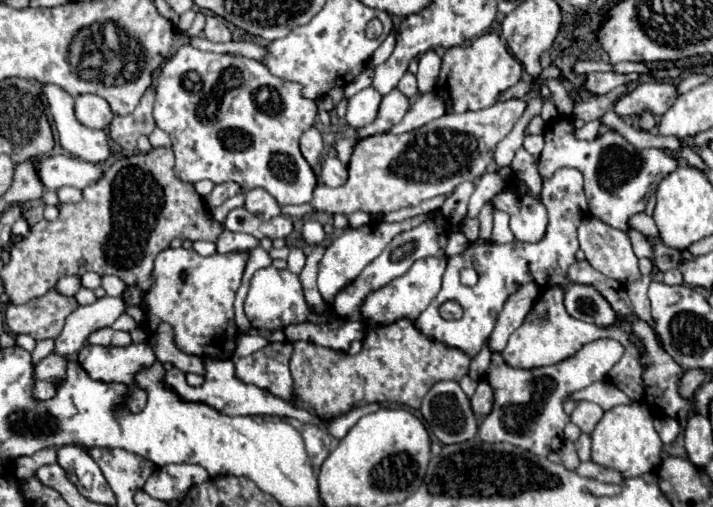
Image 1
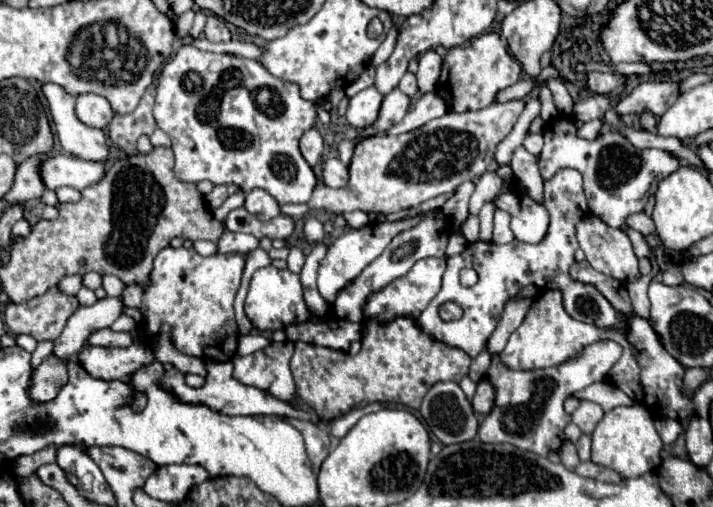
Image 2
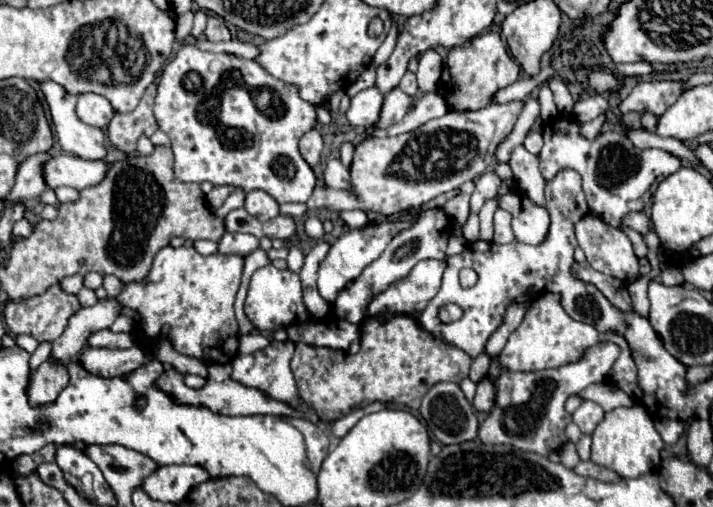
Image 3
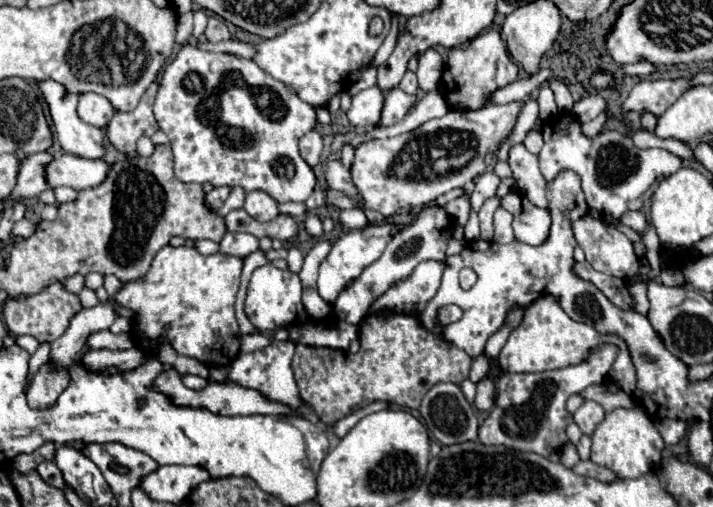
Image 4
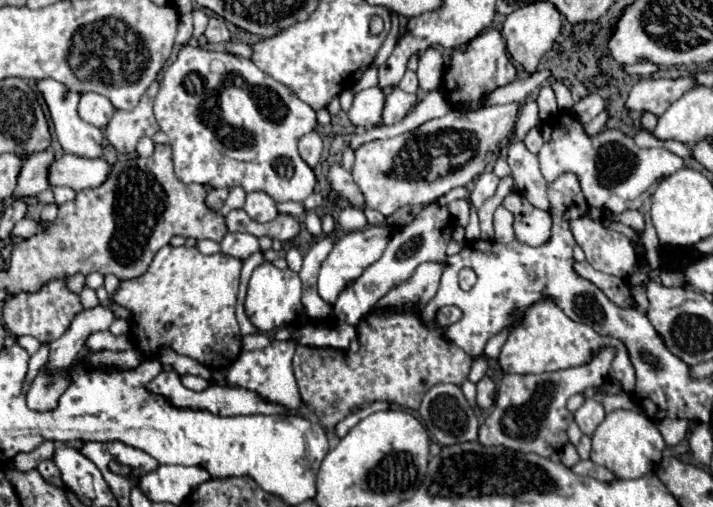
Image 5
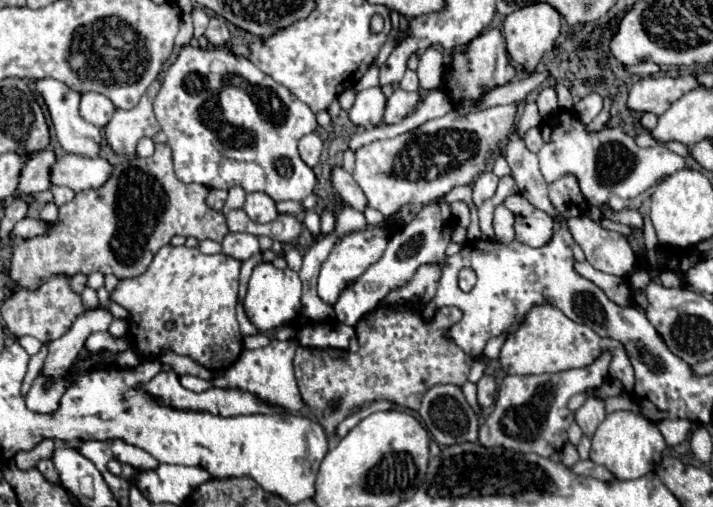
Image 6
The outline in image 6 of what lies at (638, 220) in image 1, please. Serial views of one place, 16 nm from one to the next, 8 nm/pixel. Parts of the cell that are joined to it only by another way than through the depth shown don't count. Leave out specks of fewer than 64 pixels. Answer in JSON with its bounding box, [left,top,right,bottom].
[600,206,644,228]

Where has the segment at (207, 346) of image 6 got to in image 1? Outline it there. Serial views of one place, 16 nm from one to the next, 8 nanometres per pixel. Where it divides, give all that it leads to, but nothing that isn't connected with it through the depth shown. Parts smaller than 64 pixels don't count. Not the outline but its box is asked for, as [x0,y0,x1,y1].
[128,248,248,360]

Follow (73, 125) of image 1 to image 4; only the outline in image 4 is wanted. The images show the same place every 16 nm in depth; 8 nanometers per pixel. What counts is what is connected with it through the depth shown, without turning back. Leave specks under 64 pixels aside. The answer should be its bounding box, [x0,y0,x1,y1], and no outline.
[38,80,104,158]

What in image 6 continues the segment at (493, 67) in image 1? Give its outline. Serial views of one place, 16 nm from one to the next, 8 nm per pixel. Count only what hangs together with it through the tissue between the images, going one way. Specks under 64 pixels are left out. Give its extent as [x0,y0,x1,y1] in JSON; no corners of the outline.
[448,28,514,102]

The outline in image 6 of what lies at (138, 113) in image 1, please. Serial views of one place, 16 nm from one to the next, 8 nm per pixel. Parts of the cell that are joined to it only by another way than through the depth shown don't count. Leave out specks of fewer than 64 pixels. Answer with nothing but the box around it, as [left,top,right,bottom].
[104,80,160,156]

